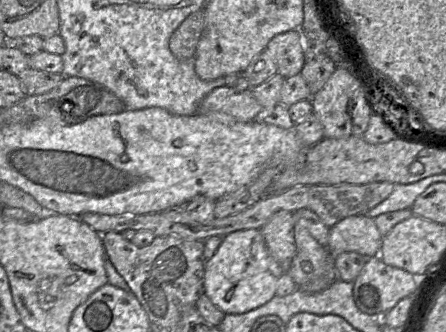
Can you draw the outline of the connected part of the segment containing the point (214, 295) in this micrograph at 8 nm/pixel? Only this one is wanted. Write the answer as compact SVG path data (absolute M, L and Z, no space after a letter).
M260 229L232 232L222 238L215 254L205 262L203 292L225 314L243 314L269 302L283 271L266 247Z

